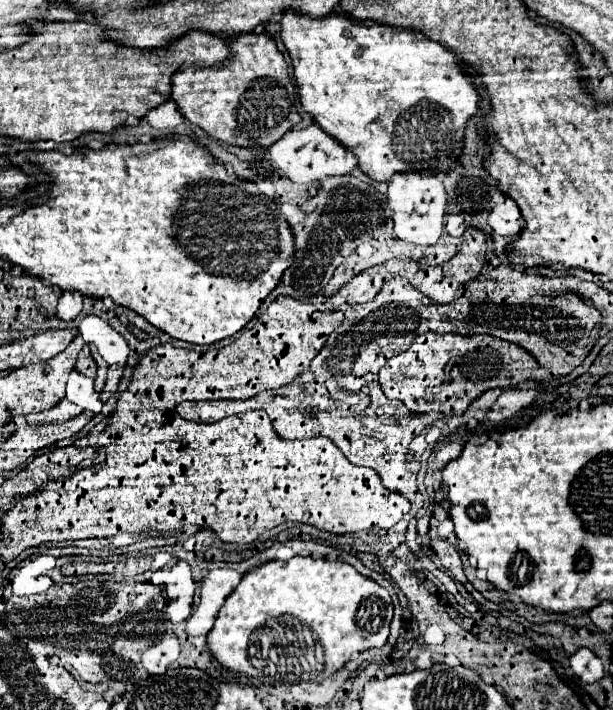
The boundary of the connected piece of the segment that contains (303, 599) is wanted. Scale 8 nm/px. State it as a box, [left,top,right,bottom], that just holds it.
[207,556,393,684]

